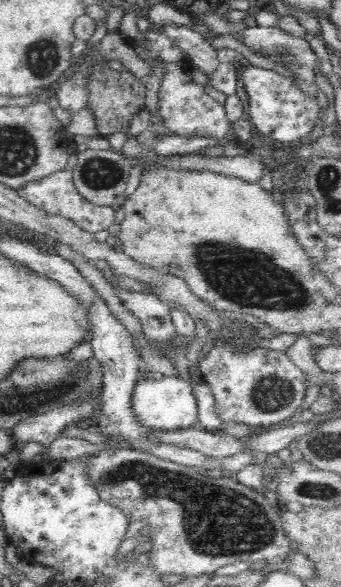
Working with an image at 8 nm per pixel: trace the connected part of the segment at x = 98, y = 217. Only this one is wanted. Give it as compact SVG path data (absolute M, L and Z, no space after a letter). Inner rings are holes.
M70 170L56 172L56 174L50 175L43 181L34 181L19 193L32 204L41 206L52 214L61 214L66 218L72 218L76 224L92 234L102 230L115 230L114 214L116 214L116 210L111 206L97 207L82 197L75 187L73 172Z

